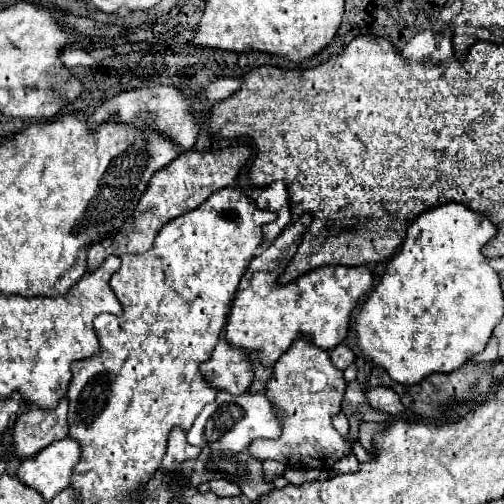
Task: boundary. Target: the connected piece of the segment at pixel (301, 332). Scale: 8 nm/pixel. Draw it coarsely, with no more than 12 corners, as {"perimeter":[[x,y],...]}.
{"perimeter":[[311,215],[249,263],[227,343],[273,367],[297,339],[343,343],[367,267],[277,279]]}

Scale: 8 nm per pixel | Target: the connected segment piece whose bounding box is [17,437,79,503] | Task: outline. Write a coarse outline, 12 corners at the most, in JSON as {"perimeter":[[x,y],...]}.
{"perimeter":[[67,437],[23,459],[17,479],[51,503],[69,487],[79,445]]}

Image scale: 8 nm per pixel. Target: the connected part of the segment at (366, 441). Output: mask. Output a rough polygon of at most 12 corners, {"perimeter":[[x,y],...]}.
{"perimeter":[[363,423],[359,443],[373,449],[373,435],[385,429],[383,423]]}

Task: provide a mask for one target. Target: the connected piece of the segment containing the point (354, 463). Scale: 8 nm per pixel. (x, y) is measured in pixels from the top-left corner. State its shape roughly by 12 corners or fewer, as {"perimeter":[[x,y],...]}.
{"perimeter":[[347,453],[333,465],[333,473],[353,473],[359,461]]}

